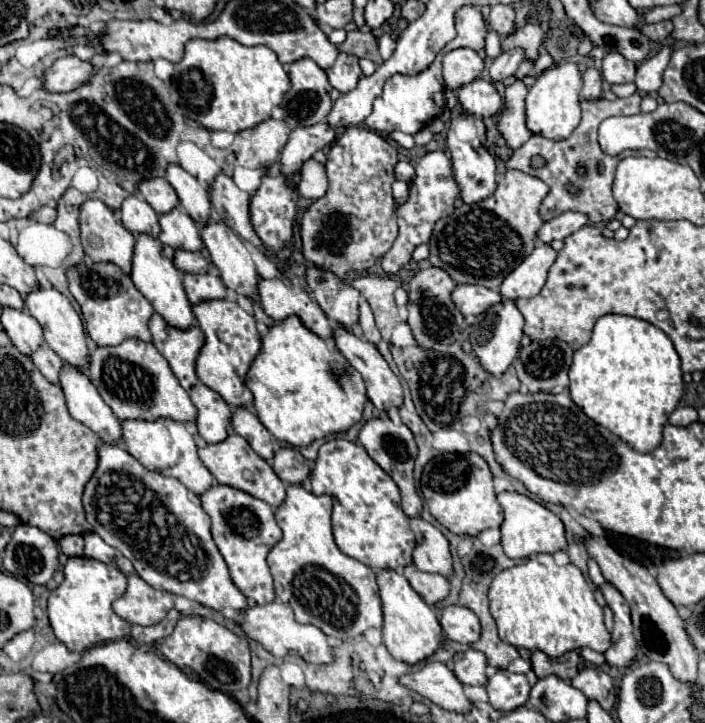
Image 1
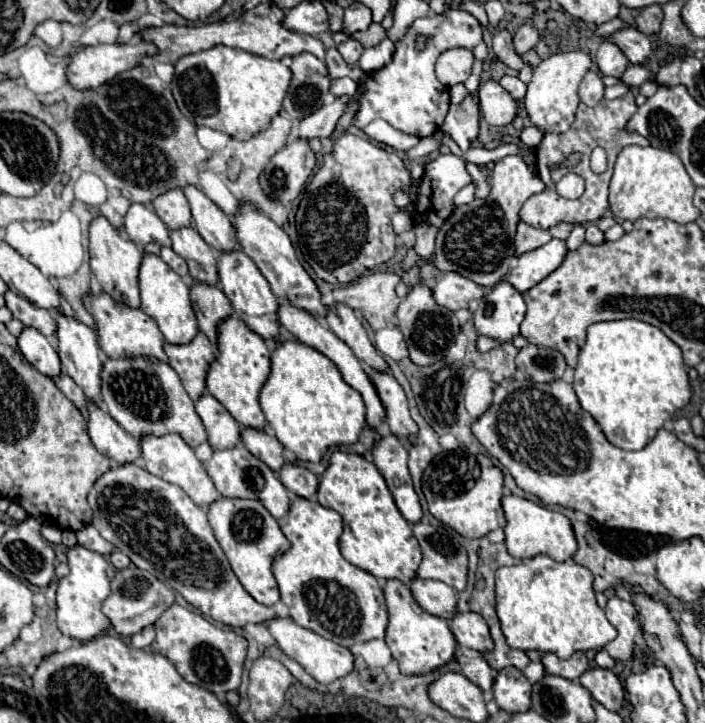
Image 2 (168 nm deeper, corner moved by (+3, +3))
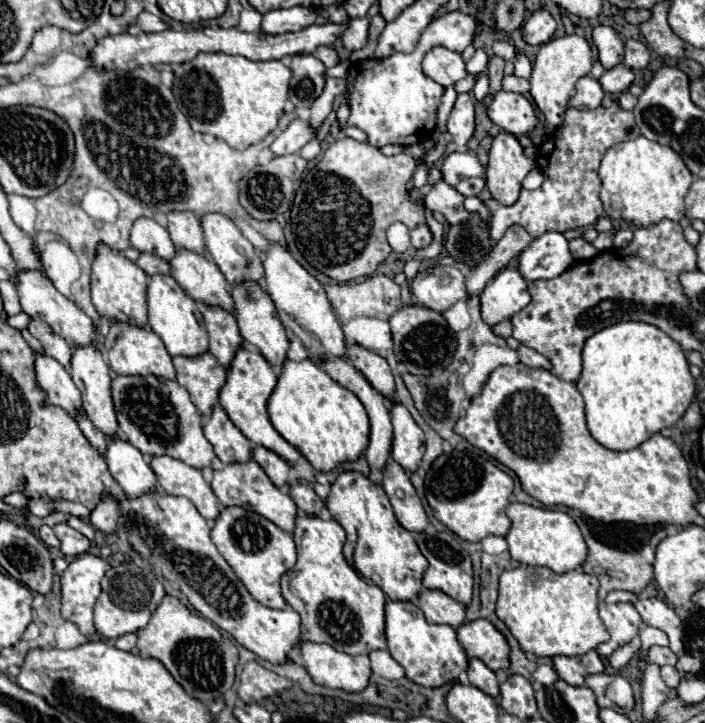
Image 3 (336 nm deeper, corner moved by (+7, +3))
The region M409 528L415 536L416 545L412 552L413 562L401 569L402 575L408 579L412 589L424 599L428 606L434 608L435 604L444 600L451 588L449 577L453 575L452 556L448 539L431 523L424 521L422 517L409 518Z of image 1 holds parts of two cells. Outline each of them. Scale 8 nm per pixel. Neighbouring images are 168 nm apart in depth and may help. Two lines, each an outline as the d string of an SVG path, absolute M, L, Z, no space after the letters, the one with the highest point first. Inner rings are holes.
M422 517L409 518L409 528L415 536L416 545L412 559L416 568L432 574L453 575L452 556L448 539Z
M414 562L404 566L401 573L428 606L434 608L435 604L449 595L451 585L449 584L449 578L444 578L444 575L420 571L416 568Z

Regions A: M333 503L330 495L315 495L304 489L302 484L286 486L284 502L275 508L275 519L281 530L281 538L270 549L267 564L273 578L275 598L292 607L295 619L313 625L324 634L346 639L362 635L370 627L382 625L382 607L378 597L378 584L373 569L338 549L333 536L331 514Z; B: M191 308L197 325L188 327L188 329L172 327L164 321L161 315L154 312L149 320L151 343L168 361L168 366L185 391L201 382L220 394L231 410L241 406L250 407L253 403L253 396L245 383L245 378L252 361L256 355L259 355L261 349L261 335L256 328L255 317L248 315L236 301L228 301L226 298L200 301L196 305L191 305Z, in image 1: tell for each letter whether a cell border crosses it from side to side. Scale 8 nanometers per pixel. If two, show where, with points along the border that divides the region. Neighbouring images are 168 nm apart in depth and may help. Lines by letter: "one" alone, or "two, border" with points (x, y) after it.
A: one
B: two, border (197, 324), (204, 335), (203, 344), (195, 356), (194, 362), (195, 374), (199, 381)

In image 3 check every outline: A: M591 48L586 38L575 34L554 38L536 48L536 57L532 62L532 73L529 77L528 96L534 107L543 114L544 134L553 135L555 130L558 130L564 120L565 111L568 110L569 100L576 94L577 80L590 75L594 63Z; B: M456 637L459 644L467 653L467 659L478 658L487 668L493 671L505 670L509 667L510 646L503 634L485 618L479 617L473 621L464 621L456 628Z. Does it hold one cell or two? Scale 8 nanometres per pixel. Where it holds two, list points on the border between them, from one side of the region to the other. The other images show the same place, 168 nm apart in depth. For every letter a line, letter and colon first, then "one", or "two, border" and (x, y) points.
A: one
B: one

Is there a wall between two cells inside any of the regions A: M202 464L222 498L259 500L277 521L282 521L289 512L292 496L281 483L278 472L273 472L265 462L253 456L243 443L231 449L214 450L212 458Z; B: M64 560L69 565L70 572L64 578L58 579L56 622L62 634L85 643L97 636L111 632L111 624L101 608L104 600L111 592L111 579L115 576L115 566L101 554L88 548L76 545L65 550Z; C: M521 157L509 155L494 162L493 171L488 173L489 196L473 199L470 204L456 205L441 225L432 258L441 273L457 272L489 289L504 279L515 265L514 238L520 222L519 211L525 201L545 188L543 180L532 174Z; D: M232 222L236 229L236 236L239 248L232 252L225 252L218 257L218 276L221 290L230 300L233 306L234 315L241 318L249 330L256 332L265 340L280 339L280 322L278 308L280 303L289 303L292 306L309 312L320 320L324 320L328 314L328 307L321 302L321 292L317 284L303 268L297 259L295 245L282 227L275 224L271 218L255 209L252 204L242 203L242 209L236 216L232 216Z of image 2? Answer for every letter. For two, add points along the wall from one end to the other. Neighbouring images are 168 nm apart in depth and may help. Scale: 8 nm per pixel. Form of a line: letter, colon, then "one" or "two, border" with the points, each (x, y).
A: one
B: one
C: one
D: two, border (238, 248), (256, 265), (268, 283), (273, 295), (280, 302)

